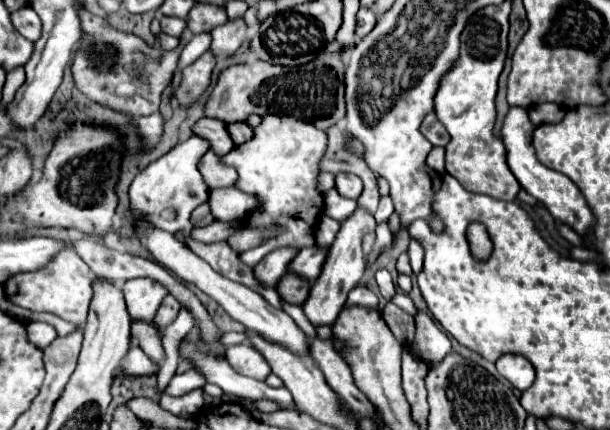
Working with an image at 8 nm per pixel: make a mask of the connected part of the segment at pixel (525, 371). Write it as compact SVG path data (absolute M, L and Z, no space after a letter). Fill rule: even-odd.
M504 354L504 356L500 356L500 360L496 360L496 368L520 392L530 388L532 382L534 382L534 368L532 368L532 364L526 358L522 358L520 354Z

